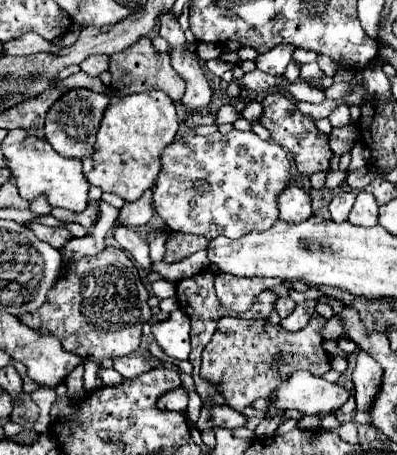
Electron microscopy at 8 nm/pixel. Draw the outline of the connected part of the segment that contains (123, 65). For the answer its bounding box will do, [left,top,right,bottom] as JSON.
[110,37,186,101]

